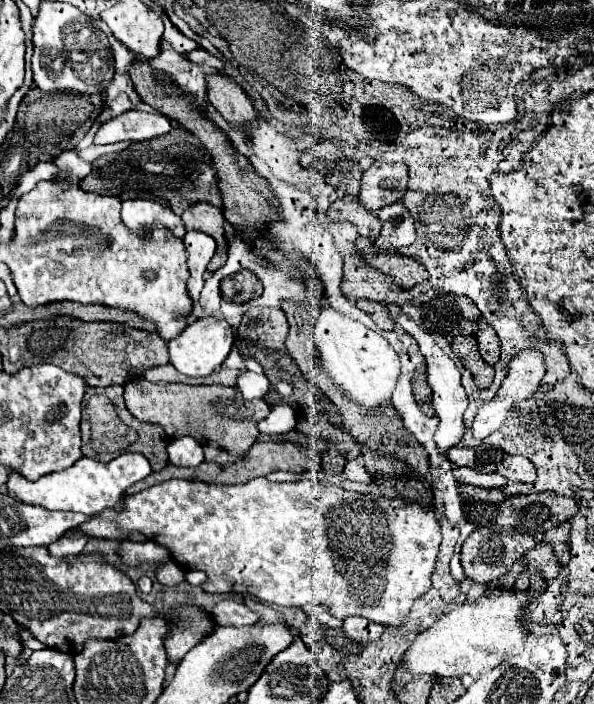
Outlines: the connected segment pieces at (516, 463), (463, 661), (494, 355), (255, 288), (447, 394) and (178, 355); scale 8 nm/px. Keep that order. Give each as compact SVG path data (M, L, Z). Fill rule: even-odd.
M508 456L498 464L498 474L508 478L510 482L534 482L536 480L536 468L534 464L524 456Z
M496 592L496 594L484 594L482 598L478 598L472 604L462 604L460 608L444 614L434 626L430 626L428 630L420 632L416 636L416 640L410 644L410 648L404 652L402 660L398 666L404 666L412 676L420 676L420 674L430 674L430 676L454 676L454 678L462 678L462 676L470 676L472 680L476 680L478 676L490 672L492 668L496 668L502 660L508 660L510 656L516 656L518 652L522 652L522 644L526 642L526 634L524 634L524 608L528 606L526 594L524 592Z
M478 320L478 332L476 332L476 340L478 340L478 350L480 356L494 366L500 358L500 340L496 336L496 332L486 324L486 320Z
M242 270L234 276L228 276L220 284L220 294L234 304L246 304L252 298L258 298L262 294L262 284L260 280L250 272Z
M390 304L388 310L390 310L392 320L394 320L396 324L400 324L400 326L418 342L420 352L422 352L424 358L426 358L428 384L430 384L432 394L434 394L434 396L432 396L432 406L434 406L434 410L436 410L436 416L440 418L438 430L436 430L436 434L434 434L434 442L438 444L438 448L440 448L442 452L446 452L448 448L458 446L458 442L462 440L462 434L464 434L462 414L464 414L464 410L466 410L466 406L468 406L468 400L466 400L466 392L464 392L464 388L462 388L462 384L460 384L460 372L458 372L458 368L454 366L454 362L436 346L436 342L434 342L420 326L416 326L408 316L404 316L402 310L400 310L396 304Z
M200 318L192 324L188 324L178 336L178 340L168 342L168 352L170 352L170 364L186 374L186 376L208 376L212 374L228 356L230 348L234 344L234 332L226 320L216 320L216 318Z

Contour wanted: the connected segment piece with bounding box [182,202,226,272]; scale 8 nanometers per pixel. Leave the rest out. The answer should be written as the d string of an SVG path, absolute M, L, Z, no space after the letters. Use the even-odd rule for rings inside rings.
M198 202L184 210L182 220L184 220L186 230L202 230L216 240L218 250L216 250L212 262L208 264L208 270L210 272L218 270L226 262L226 238L224 238L226 220L222 216L222 210L216 206L210 206L208 202Z

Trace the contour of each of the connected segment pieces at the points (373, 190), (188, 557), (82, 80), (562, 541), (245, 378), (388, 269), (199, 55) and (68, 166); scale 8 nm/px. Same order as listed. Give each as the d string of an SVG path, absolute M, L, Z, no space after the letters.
M374 162L362 174L362 190L360 190L360 204L368 212L378 212L384 206L398 202L408 184L408 170L404 162Z
M254 478L238 486L166 480L164 484L128 496L122 510L106 508L74 530L110 540L122 540L132 532L140 532L148 540L166 544L180 566L208 574L208 582L204 584L206 592L250 594L278 606L322 604L340 620L362 616L384 626L402 626L408 620L414 600L432 586L432 572L440 548L440 524L434 510L408 504L404 498L384 498L378 492L360 494L310 480L274 484L264 478Z
M44 2L36 16L34 26L34 84L42 92L80 92L98 94L106 90L114 78L114 56L106 34L92 26L90 18L84 16L70 4L64 2Z
M560 524L558 528L550 530L544 534L544 542L550 544L558 556L560 566L566 566L568 556L570 556L570 546L568 546L568 532L570 532L570 524Z
M242 370L238 374L236 388L246 400L254 400L254 398L264 398L266 396L266 392L270 388L270 382L264 374L254 374L250 370Z
M358 238L356 252L368 266L390 276L396 282L396 286L400 286L404 290L408 290L408 288L412 288L428 278L424 266L418 260L400 256L398 252L378 252L374 248L372 240Z
M196 48L196 50L192 50L192 52L186 52L184 58L186 58L188 62L192 62L192 64L198 64L198 66L212 66L212 68L222 68L222 66L224 66L222 60L210 56L210 54L208 54L206 50L202 50L202 48Z
M62 152L54 164L58 166L58 178L72 186L78 186L78 182L90 172L90 164L80 160L76 152Z

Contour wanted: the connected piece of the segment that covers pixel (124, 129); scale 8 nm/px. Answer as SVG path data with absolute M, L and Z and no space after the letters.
M128 110L110 122L102 124L102 128L94 136L94 144L114 144L122 140L142 142L154 136L162 136L176 128L178 122L162 116L160 112L138 112Z

